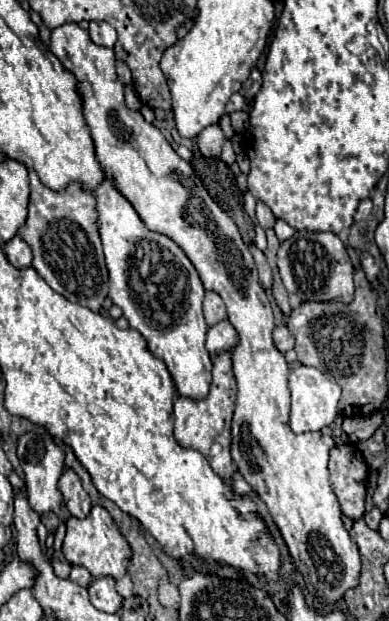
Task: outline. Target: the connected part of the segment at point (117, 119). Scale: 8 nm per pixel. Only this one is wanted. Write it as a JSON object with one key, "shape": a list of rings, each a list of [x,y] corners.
{"shape":[[[67,22],[67,24],[63,24],[63,26],[51,30],[49,50],[51,50],[51,52],[61,60],[61,64],[63,64],[69,72],[73,72],[75,78],[77,78],[77,90],[79,90],[81,96],[83,96],[83,114],[85,114],[85,120],[87,120],[87,124],[89,124],[89,128],[91,128],[91,136],[93,136],[93,142],[95,142],[97,160],[99,160],[101,168],[105,170],[105,174],[111,176],[113,186],[115,186],[115,188],[117,188],[117,190],[119,190],[119,192],[131,202],[131,206],[135,208],[135,212],[139,214],[139,218],[143,220],[143,224],[145,224],[149,230],[169,236],[169,238],[171,238],[171,240],[173,240],[173,242],[175,242],[175,244],[187,254],[187,258],[189,258],[189,260],[193,262],[193,266],[197,268],[197,272],[199,272],[199,276],[201,276],[201,282],[203,282],[203,286],[205,286],[205,290],[213,290],[213,292],[217,292],[217,294],[223,298],[223,302],[225,302],[225,306],[227,306],[229,322],[231,322],[231,324],[235,326],[235,330],[239,332],[239,344],[235,346],[235,350],[233,350],[233,354],[231,354],[231,356],[233,356],[233,372],[235,372],[237,388],[239,388],[239,392],[237,392],[237,400],[235,400],[235,416],[233,416],[233,434],[235,434],[233,452],[231,452],[231,454],[233,454],[233,460],[237,462],[241,476],[243,476],[243,478],[245,478],[245,480],[257,490],[259,498],[267,504],[267,508],[269,508],[269,512],[271,512],[271,518],[273,518],[273,522],[277,524],[277,528],[279,528],[279,532],[281,532],[281,536],[283,536],[283,540],[285,540],[285,544],[287,544],[287,548],[289,548],[289,554],[291,554],[291,558],[293,558],[295,568],[303,574],[303,580],[305,580],[307,590],[311,592],[311,588],[313,588],[315,596],[321,598],[325,604],[335,604],[335,602],[339,602],[347,590],[351,590],[353,586],[357,586],[357,582],[359,582],[359,572],[361,572],[361,560],[359,560],[359,550],[357,550],[355,542],[349,538],[349,532],[343,528],[341,508],[339,508],[337,496],[335,496],[335,492],[333,492],[333,488],[331,488],[329,474],[327,474],[329,450],[331,450],[335,444],[333,444],[333,438],[331,438],[331,436],[325,436],[325,434],[321,434],[321,432],[301,432],[301,434],[295,434],[295,432],[291,432],[289,426],[287,426],[287,418],[289,418],[289,386],[287,386],[289,368],[287,368],[287,362],[285,362],[283,354],[273,346],[273,340],[271,340],[271,332],[273,332],[273,326],[275,326],[275,324],[273,324],[273,310],[271,310],[271,304],[269,304],[269,300],[267,300],[265,290],[261,288],[261,284],[259,284],[259,280],[257,280],[257,268],[255,268],[255,262],[253,262],[253,256],[251,256],[247,244],[243,242],[243,238],[241,238],[241,234],[239,234],[235,222],[233,222],[233,220],[231,220],[231,218],[229,218],[229,216],[227,216],[227,214],[215,204],[215,200],[207,194],[207,190],[203,188],[203,182],[197,178],[197,174],[193,172],[191,164],[177,156],[177,152],[171,148],[171,144],[167,142],[167,138],[165,138],[165,136],[163,136],[153,124],[145,122],[145,118],[143,118],[143,114],[141,114],[139,110],[129,110],[129,108],[127,108],[125,98],[123,98],[123,84],[117,80],[117,74],[115,74],[115,54],[113,54],[111,48],[97,46],[97,44],[89,38],[89,32],[87,32],[87,30],[83,30],[83,28],[81,28],[79,24],[75,24],[75,22]]]}

